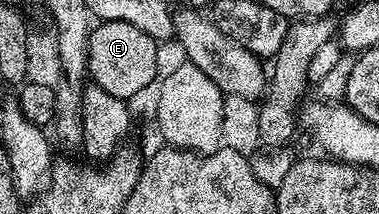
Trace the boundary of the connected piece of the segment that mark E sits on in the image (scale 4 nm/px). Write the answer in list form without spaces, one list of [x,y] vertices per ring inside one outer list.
[[[98,21],[89,37],[89,72],[92,85],[111,92],[111,96],[132,100],[149,85],[156,83],[158,43],[147,32],[126,22]]]

